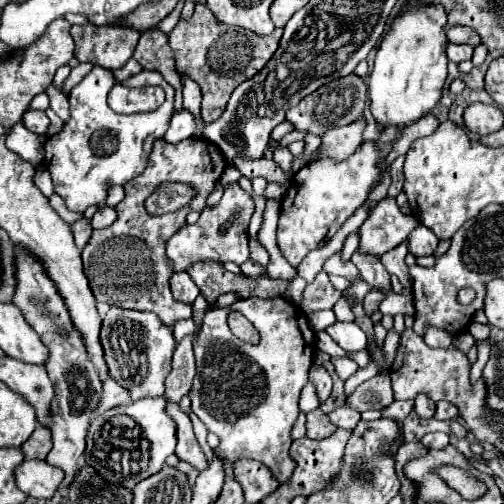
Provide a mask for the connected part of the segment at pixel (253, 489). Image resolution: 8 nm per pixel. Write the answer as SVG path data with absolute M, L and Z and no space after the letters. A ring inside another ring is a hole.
M238 459L232 463L232 467L234 467L234 479L244 489L244 497L248 503L262 501L280 485L280 481L274 479L272 471L264 467L264 463L260 461Z

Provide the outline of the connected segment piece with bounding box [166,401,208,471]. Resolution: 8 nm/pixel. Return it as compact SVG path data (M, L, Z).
M168 401L168 407L166 407L168 415L174 419L176 423L176 455L188 463L192 463L194 467L198 467L200 471L206 469L206 459L204 459L204 453L194 437L194 431L192 431L192 423L190 423L190 417L184 415L184 411L180 411L178 403L172 403Z

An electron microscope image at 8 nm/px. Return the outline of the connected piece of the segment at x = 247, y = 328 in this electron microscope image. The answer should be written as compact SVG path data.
M230 315L228 325L230 325L230 331L238 339L248 341L248 343L258 343L258 331L256 327L252 327L252 323L244 315Z

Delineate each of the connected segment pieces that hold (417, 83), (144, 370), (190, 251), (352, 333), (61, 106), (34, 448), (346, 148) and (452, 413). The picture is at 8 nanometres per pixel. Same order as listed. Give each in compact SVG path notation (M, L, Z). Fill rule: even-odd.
M402 7L400 15L392 21L390 31L386 33L376 63L368 81L372 115L380 129L386 127L404 127L416 123L424 117L442 97L444 81L448 77L446 69L446 15L442 7Z
M112 307L102 321L100 343L110 377L128 389L132 401L164 395L164 379L172 369L172 353L176 341L172 337L172 329L160 323L154 313Z
M232 183L226 187L222 201L212 207L204 209L200 219L194 225L184 225L178 233L174 233L166 243L166 255L174 263L174 271L186 271L192 263L198 261L234 261L242 265L250 251L248 251L248 223L254 213L252 197L238 185Z
M354 321L334 323L332 327L326 329L326 333L348 353L366 349L366 333Z
M48 87L48 97L50 97L50 107L54 109L56 115L62 117L62 121L68 121L70 113L68 113L68 101L66 101L66 95L54 87Z
M38 427L30 435L30 439L22 445L26 459L46 459L50 449L52 449L52 437L50 437L50 429L46 427Z
M358 119L358 123L350 123L346 127L326 131L322 135L318 159L324 159L324 157L336 159L336 161L348 159L348 155L352 155L356 151L356 147L360 147L360 143L362 143L364 125L366 123L362 119Z
M438 401L436 403L436 417L442 419L442 421L452 421L452 419L458 419L458 407L448 403L448 401Z

